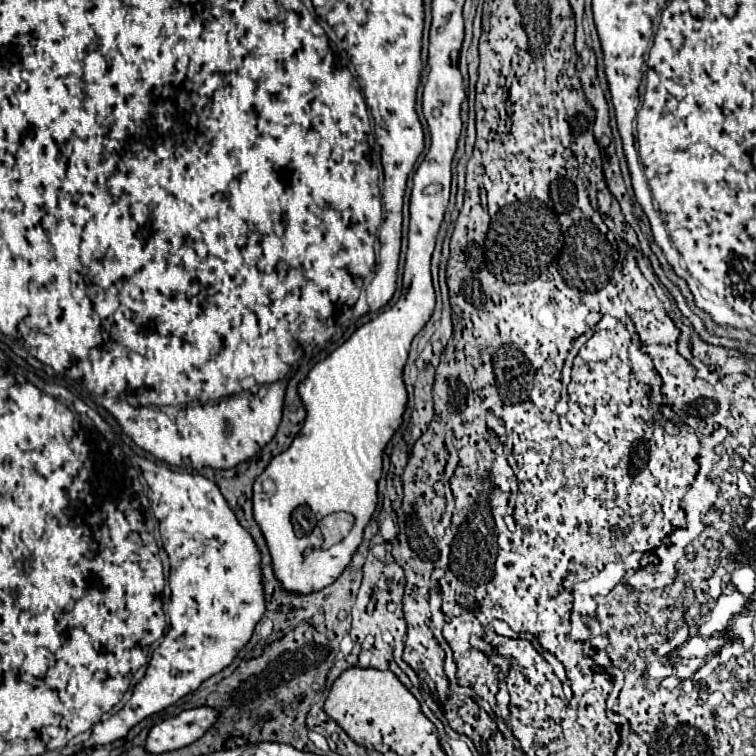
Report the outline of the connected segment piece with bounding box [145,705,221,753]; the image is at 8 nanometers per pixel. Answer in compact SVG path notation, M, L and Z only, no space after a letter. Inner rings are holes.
M209 705L187 709L175 717L169 717L155 725L149 731L145 749L149 753L165 753L165 751L175 751L181 747L191 745L199 737L205 735L207 729L211 729L221 713Z

